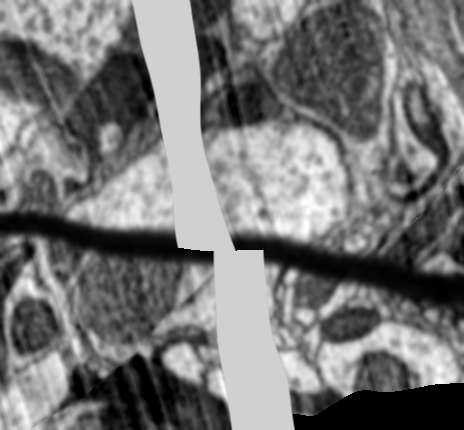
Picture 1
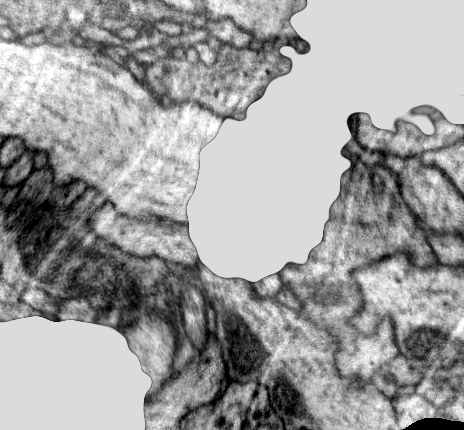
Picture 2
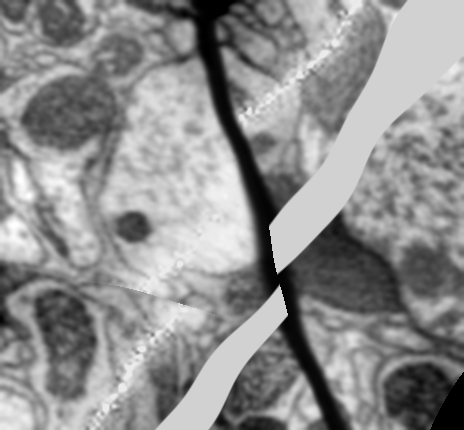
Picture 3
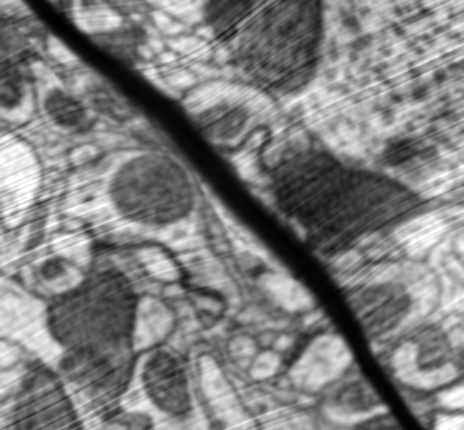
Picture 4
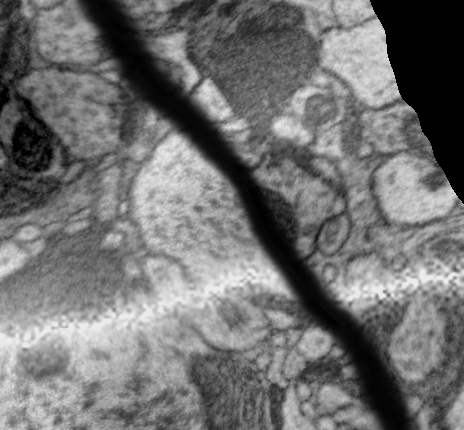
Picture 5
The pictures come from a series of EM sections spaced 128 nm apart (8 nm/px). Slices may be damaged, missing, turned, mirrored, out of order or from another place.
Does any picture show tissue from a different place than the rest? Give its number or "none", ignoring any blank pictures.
2

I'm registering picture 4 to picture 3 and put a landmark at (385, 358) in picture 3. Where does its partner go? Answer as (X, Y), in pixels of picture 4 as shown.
(454, 242)

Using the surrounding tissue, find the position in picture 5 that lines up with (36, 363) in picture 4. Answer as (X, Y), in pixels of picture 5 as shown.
(322, 8)

